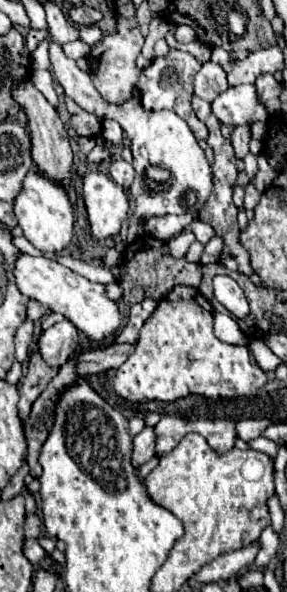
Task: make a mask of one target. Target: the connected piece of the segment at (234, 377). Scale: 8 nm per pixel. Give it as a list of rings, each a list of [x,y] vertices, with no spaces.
[[[176,285],[168,291],[160,301],[150,319],[140,329],[140,337],[134,353],[122,363],[114,377],[114,391],[126,401],[174,401],[186,395],[202,395],[208,399],[232,399],[232,397],[256,397],[258,389],[266,383],[266,373],[256,365],[248,347],[234,347],[222,343],[212,329],[212,305],[204,299],[204,295],[186,285]]]

